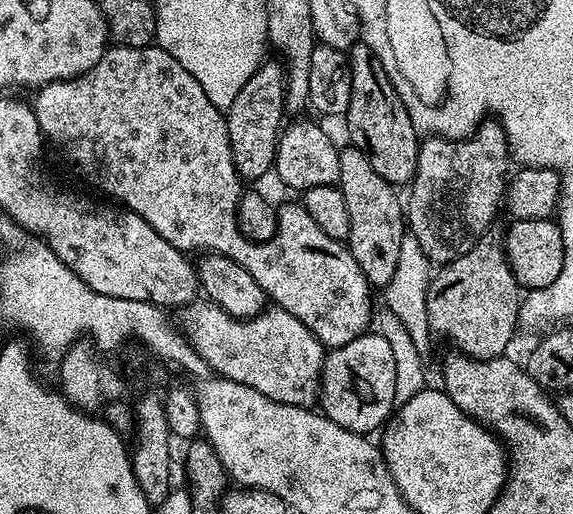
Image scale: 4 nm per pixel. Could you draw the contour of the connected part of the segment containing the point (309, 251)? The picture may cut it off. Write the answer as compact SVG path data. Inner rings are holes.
M112 46L105 51L104 57L94 67L83 72L81 76L76 76L73 80L55 80L45 84L35 93L35 96L36 117L45 141L49 145L57 144L94 183L101 184L113 196L113 198L111 197L113 201L119 202L132 212L136 212L152 229L158 234L162 234L162 238L166 238L166 242L170 242L185 254L193 254L192 252L197 251L196 253L216 252L219 256L229 256L234 263L242 266L242 270L250 270L250 278L254 278L254 282L258 282L258 286L262 286L265 297L275 307L285 308L290 314L294 314L294 318L298 318L298 322L302 322L302 326L306 326L306 330L310 330L310 334L314 334L314 338L318 338L318 342L323 344L325 349L331 350L338 346L346 346L346 342L354 342L354 338L369 331L371 324L368 323L371 320L373 323L374 320L374 312L372 316L372 295L374 295L372 285L368 283L366 274L362 274L362 266L358 266L358 262L352 251L348 249L347 243L322 234L322 230L318 230L314 218L310 218L310 214L306 214L303 203L296 202L296 204L284 205L281 203L279 205L278 230L274 234L274 238L270 238L267 244L254 244L245 238L242 230L238 230L236 211L240 201L242 181L236 175L236 168L232 164L232 151L228 145L225 113L216 108L214 102L210 102L210 98L206 98L206 90L202 90L202 86L198 86L198 82L194 82L190 70L186 70L186 66L182 66L182 62L178 62L178 58L170 58L170 54L166 54L166 50L162 50L159 46L147 48Z

